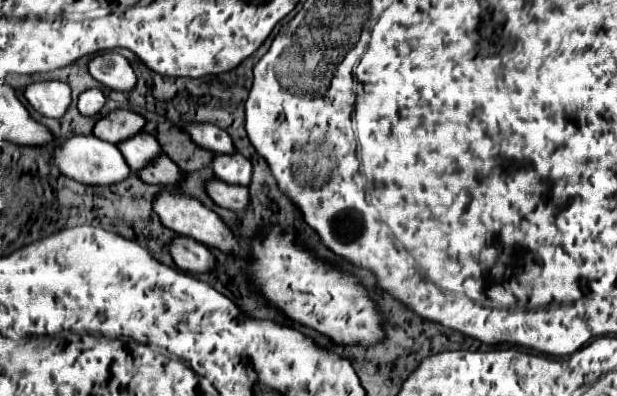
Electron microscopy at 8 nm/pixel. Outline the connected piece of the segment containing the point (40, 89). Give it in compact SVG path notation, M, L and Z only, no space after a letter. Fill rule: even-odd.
M37 81L23 89L29 105L45 117L61 117L71 103L71 87L63 81Z

